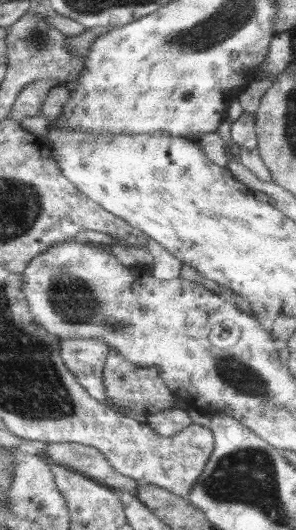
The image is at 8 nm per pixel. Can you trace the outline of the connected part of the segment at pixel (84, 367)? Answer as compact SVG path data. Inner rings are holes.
M68 339L59 341L60 358L67 370L77 378L86 392L106 405L109 400L103 385L103 371L109 346L96 339Z

